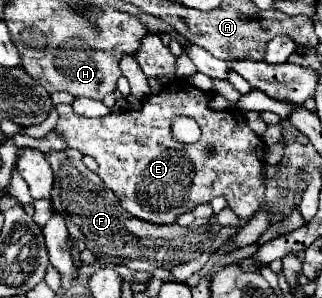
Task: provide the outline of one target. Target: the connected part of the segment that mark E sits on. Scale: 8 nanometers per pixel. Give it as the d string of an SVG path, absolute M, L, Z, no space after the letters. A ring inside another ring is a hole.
M172 81L170 85L162 87L160 93L150 95L142 101L138 111L120 111L110 113L98 119L84 119L78 117L70 105L58 105L58 123L54 127L60 133L68 147L78 149L82 155L90 155L98 161L98 177L106 183L108 189L120 199L122 207L144 221L166 225L174 223L178 215L192 211L200 203L208 203L210 199L222 195L228 201L228 207L236 211L242 221L248 221L264 201L264 141L248 127L246 119L240 113L230 111L216 111L210 107L208 93L192 87L188 81ZM186 115L198 121L202 129L202 137L196 143L178 143L172 137L172 123L176 117Z

